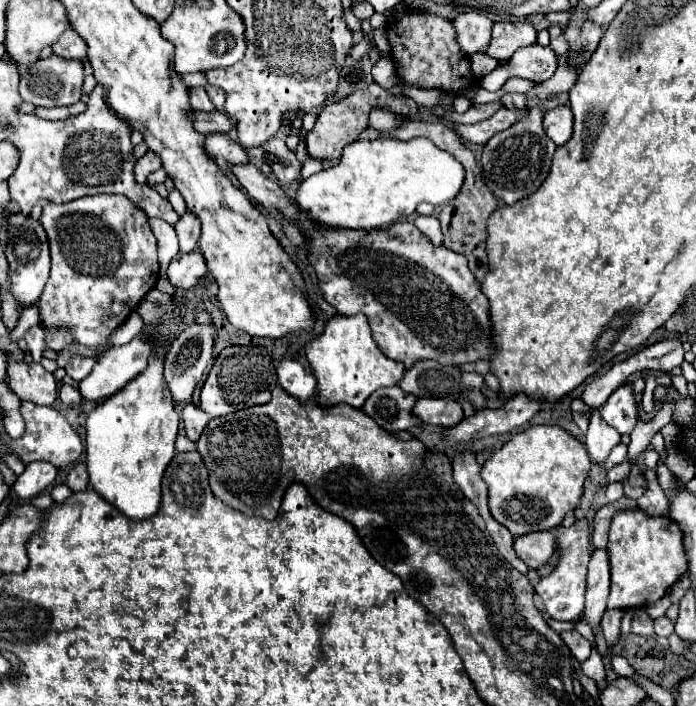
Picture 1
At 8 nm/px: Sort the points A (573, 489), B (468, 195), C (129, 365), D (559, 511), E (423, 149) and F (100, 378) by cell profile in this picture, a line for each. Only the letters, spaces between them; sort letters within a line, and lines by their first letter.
A D
B
C F
E

